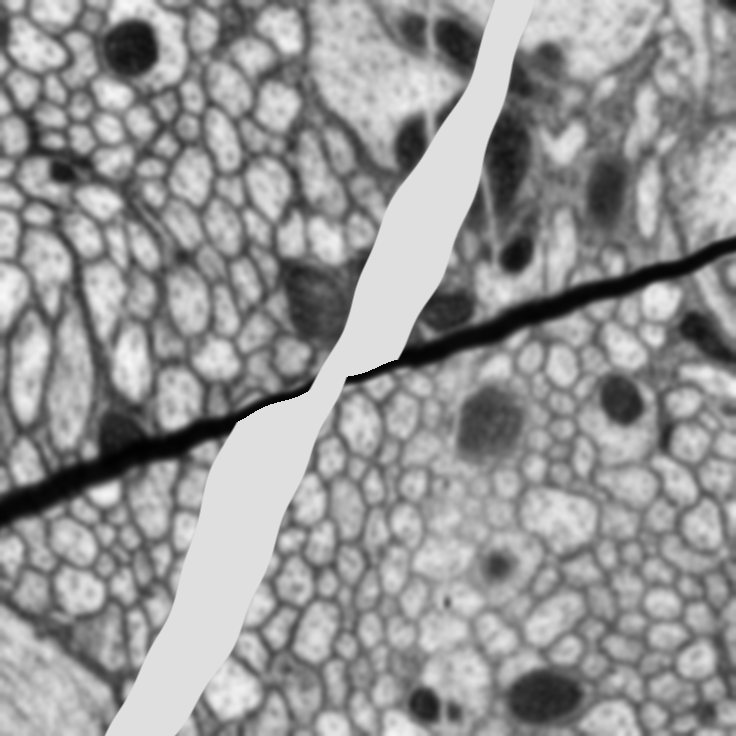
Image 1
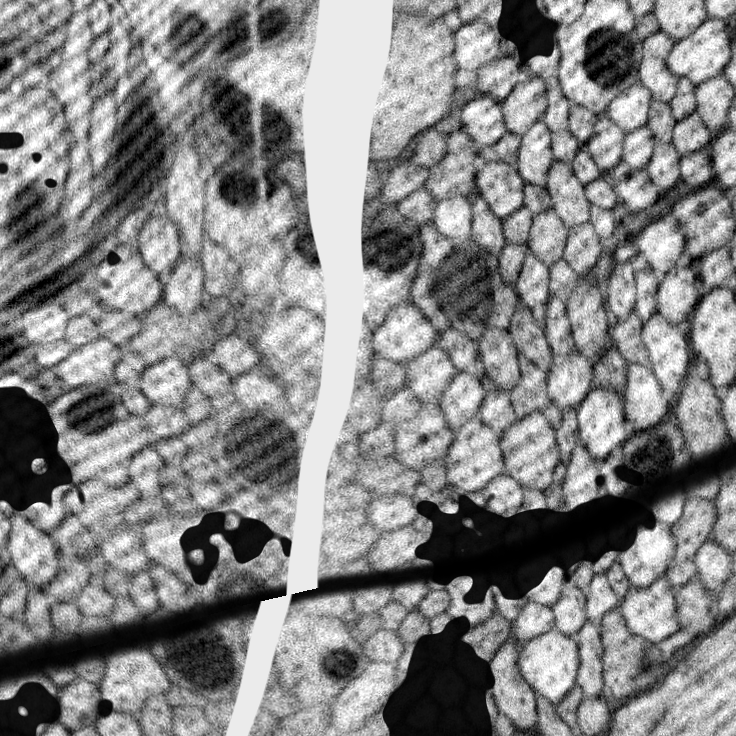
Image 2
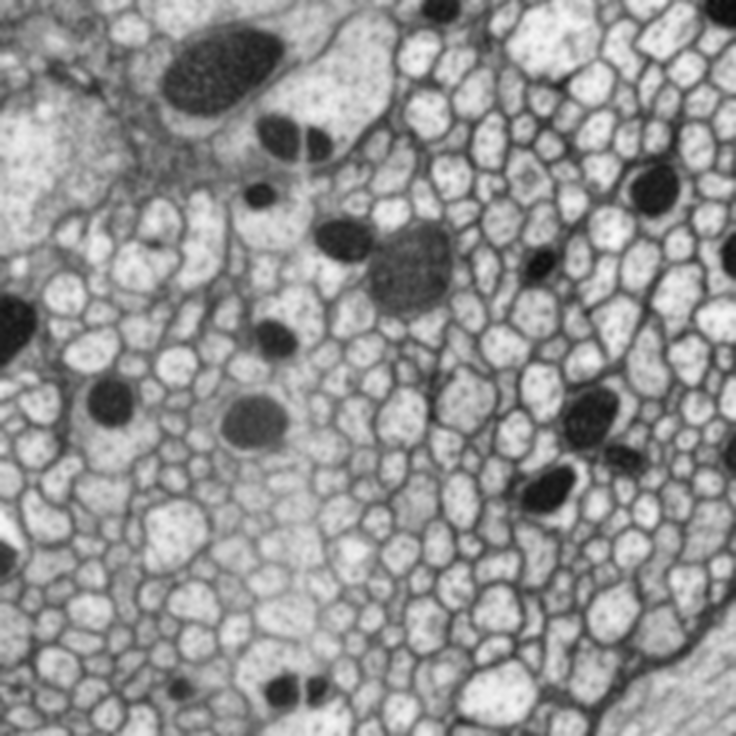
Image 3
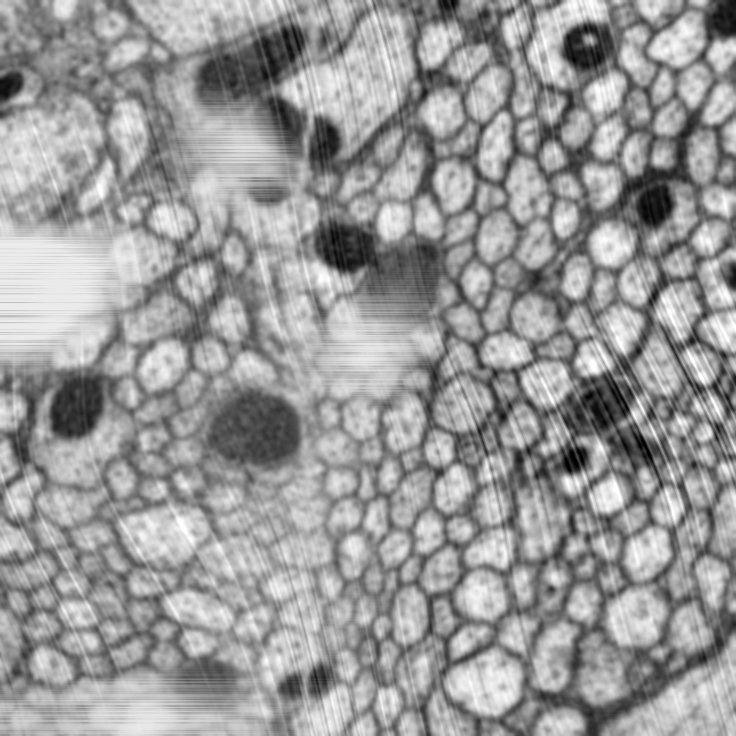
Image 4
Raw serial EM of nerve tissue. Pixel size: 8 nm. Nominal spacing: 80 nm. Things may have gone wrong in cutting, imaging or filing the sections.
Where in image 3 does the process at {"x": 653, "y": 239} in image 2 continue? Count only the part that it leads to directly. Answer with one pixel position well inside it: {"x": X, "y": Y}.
{"x": 612, "y": 228}

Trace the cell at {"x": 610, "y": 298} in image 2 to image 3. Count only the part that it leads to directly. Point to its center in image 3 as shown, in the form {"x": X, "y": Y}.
{"x": 580, "y": 255}

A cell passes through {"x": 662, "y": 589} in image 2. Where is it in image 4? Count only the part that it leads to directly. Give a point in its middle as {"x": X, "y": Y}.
{"x": 638, "y": 620}

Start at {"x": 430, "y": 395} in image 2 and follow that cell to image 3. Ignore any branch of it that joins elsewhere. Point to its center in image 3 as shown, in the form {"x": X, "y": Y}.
{"x": 366, "y": 352}

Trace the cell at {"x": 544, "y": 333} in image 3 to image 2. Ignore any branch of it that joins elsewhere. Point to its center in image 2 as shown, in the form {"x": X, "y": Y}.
{"x": 587, "y": 315}

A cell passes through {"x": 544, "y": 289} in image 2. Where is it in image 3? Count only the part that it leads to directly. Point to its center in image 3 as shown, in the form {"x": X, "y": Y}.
{"x": 487, "y": 263}

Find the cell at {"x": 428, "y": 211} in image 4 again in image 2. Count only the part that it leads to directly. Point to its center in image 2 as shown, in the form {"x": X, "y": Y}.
{"x": 490, "y": 232}

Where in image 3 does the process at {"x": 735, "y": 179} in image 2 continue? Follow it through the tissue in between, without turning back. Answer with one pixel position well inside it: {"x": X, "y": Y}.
{"x": 697, "y": 147}

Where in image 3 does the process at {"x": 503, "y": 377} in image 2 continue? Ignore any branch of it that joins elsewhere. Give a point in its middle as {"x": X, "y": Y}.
{"x": 430, "y": 330}

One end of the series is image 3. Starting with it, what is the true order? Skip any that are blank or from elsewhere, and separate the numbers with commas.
3, 4, 1, 2

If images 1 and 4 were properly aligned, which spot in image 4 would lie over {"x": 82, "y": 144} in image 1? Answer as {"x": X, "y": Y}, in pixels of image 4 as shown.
{"x": 639, "y": 161}

